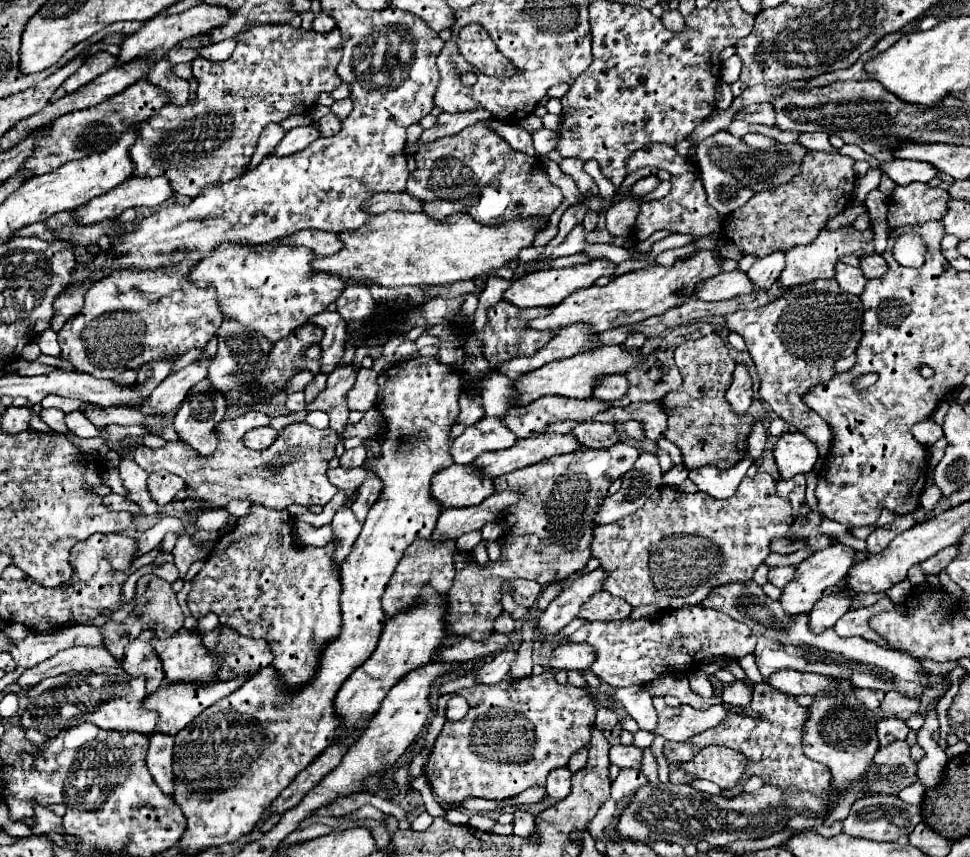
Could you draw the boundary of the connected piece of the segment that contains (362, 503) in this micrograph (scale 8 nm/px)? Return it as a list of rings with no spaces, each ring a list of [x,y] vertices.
[[[368,477],[362,485],[360,485],[360,489],[358,489],[358,497],[356,497],[356,501],[352,503],[352,511],[354,511],[354,515],[356,515],[356,519],[360,519],[360,521],[364,521],[366,519],[366,515],[368,515],[368,509],[372,507],[372,503],[376,501],[376,495],[380,495],[380,479],[378,477]]]

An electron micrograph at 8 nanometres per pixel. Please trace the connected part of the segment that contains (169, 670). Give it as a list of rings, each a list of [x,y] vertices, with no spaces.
[[[178,629],[176,633],[172,633],[166,639],[160,637],[152,637],[152,647],[156,647],[156,653],[162,659],[164,665],[164,673],[168,681],[196,681],[196,679],[216,679],[216,671],[220,667],[220,655],[210,651],[204,641],[202,641],[202,633],[192,629]]]

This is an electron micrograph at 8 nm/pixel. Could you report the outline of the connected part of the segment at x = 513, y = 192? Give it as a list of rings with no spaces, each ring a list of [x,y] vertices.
[[[476,123],[472,127],[466,127],[464,131],[442,137],[430,143],[424,143],[416,155],[416,171],[408,179],[406,191],[412,197],[418,197],[424,201],[424,213],[432,215],[434,219],[444,219],[452,213],[468,213],[472,219],[484,225],[500,225],[508,219],[522,219],[522,217],[544,217],[548,219],[552,211],[562,203],[562,191],[548,181],[548,175],[544,171],[544,163],[540,157],[524,155],[516,149],[512,149],[500,135],[496,135],[486,123]]]

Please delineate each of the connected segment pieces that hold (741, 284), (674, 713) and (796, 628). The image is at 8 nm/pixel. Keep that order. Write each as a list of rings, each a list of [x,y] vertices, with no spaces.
[[[736,269],[732,273],[720,273],[720,275],[714,275],[712,279],[706,279],[704,283],[700,283],[696,295],[702,301],[724,301],[736,295],[750,293],[752,289],[754,289],[752,279],[748,279],[744,271]]]
[[[654,697],[654,707],[658,713],[658,727],[654,733],[660,733],[668,741],[686,741],[724,721],[722,705],[712,705],[708,709],[694,709],[690,705],[668,707],[664,697]]]
[[[732,583],[732,587],[716,587],[712,595],[708,595],[702,601],[702,607],[716,609],[720,613],[730,615],[736,621],[746,623],[754,635],[758,637],[756,645],[756,665],[764,679],[768,679],[772,673],[778,673],[782,669],[794,669],[794,671],[808,671],[808,673],[820,673],[836,679],[846,679],[862,689],[872,691],[898,691],[906,697],[918,697],[920,709],[918,713],[924,715],[926,711],[934,709],[938,701],[942,699],[942,693],[950,689],[950,675],[944,673],[936,683],[930,683],[934,677],[932,673],[926,673],[922,669],[922,663],[912,659],[910,655],[904,655],[894,649],[880,647],[878,643],[872,643],[862,637],[840,637],[834,633],[834,629],[824,629],[820,635],[810,629],[808,613],[800,615],[788,615],[782,609],[782,603],[776,599],[770,599],[760,585],[752,583]]]

